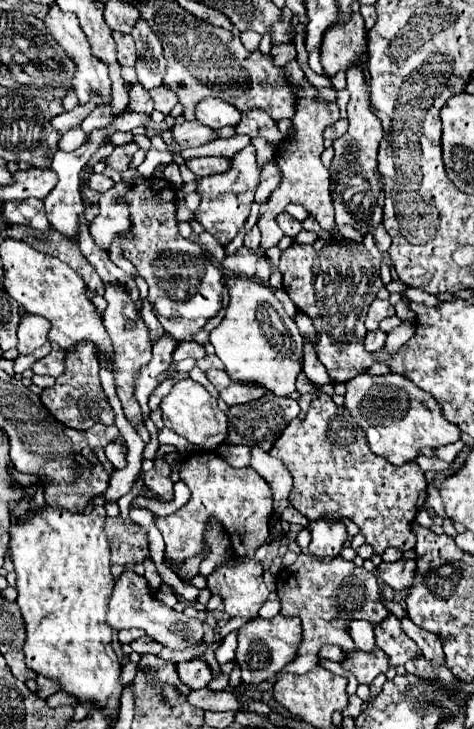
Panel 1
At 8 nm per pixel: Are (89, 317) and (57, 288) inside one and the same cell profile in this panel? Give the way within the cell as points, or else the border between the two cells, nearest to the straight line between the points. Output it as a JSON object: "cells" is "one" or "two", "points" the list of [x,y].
{"cells":"one","points":[[78,301]]}

